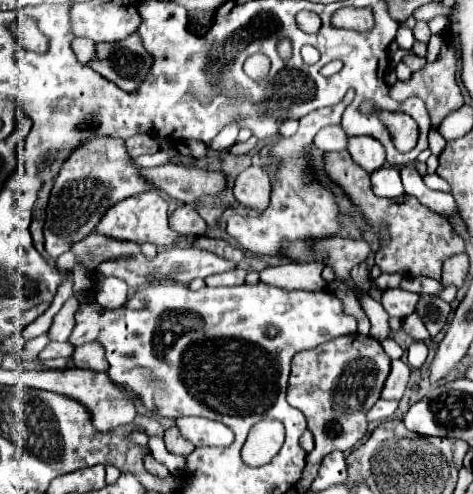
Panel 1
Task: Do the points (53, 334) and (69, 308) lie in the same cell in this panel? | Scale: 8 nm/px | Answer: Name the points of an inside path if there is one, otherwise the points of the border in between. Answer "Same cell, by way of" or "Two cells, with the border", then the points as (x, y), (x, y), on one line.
Same cell, by way of (60, 321)

